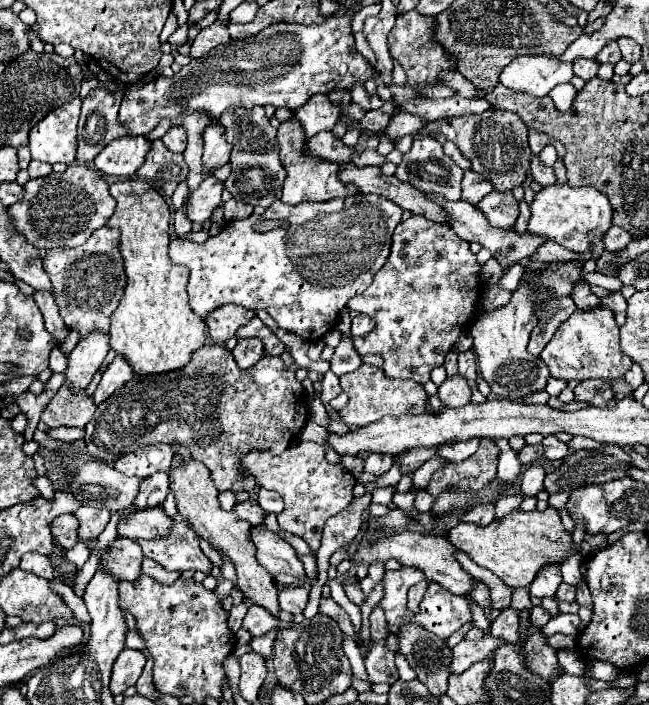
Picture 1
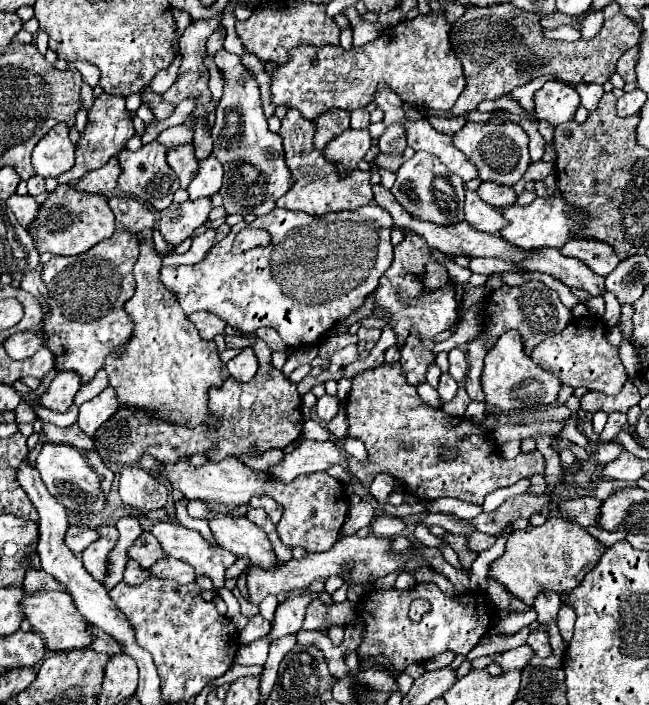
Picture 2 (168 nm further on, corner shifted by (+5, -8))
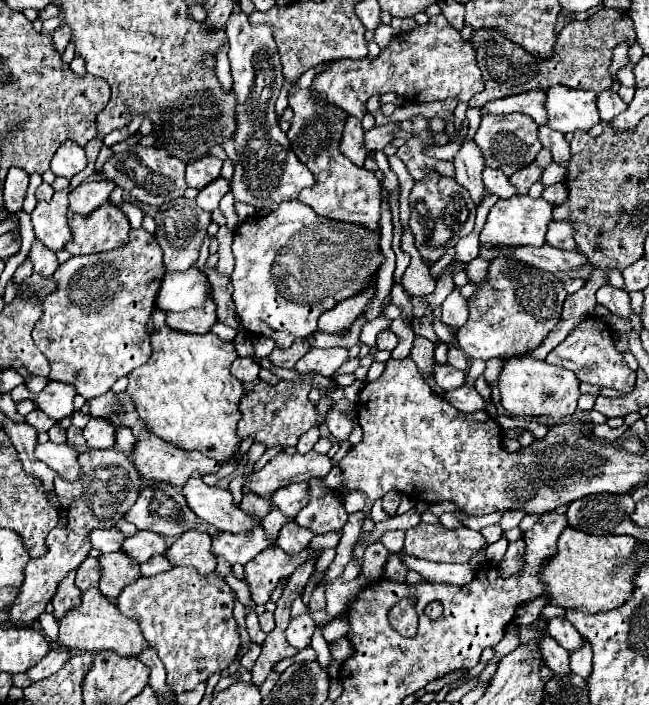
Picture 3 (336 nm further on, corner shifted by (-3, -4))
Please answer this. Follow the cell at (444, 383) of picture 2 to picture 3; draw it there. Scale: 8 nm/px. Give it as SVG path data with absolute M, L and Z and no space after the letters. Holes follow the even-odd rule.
M434 360L432 370L434 370L434 378L436 378L438 386L446 390L446 392L448 392L448 390L454 390L454 388L458 388L458 386L464 384L464 372L452 368L450 364L438 364L438 362Z

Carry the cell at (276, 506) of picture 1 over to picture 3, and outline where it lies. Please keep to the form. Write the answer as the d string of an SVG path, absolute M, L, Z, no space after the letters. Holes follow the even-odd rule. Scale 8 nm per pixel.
M308 482L288 484L288 488L276 490L270 500L272 506L282 510L286 516L296 516L308 504Z

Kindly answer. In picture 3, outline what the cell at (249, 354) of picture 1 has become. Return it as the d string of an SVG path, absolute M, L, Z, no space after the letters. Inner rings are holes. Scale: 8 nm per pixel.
M236 358L232 364L232 374L244 384L258 380L258 372L260 372L260 366L252 358Z

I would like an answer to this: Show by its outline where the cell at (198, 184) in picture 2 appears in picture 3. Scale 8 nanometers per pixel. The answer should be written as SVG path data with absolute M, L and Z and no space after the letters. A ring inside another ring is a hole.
M224 178L214 180L212 184L208 184L206 188L200 190L200 194L196 198L196 204L206 212L214 212L226 192L228 192L228 182Z

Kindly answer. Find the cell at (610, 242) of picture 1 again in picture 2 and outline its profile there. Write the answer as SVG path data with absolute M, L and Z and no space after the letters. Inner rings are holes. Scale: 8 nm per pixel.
M570 240L562 246L562 252L566 256L574 256L582 262L586 262L596 274L600 276L608 276L618 264L620 258L616 256L616 252L612 252L612 248L608 248L608 244L600 244L600 240Z

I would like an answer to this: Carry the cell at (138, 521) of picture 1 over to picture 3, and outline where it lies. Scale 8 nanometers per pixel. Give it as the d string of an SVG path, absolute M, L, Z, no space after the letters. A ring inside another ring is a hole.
M260 524L260 528L256 528L256 532L252 532L252 536L232 536L228 532L220 532L218 536L214 536L214 544L212 544L212 552L216 556L224 556L230 564L248 564L258 552L266 550L268 546L272 546L274 540L270 540Z

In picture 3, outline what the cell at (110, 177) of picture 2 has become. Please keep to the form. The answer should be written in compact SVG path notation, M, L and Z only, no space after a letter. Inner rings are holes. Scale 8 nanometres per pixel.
M104 178L92 180L92 182L82 182L80 186L76 186L70 192L68 208L70 208L70 212L76 212L80 216L88 216L96 208L100 208L100 204L108 202L112 190L114 190L114 184Z

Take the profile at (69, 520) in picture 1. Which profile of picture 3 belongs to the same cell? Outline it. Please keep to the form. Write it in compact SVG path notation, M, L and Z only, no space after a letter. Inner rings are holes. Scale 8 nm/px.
M118 528L112 530L94 530L90 534L90 542L94 548L98 548L100 552L108 554L108 552L116 552L122 548L124 542L124 534Z

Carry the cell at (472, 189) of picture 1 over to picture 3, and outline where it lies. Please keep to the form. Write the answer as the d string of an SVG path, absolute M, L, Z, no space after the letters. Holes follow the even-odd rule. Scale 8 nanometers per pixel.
M532 162L528 168L522 168L520 172L512 174L512 176L510 176L510 182L518 188L518 192L520 192L520 196L522 196L522 194L528 194L528 188L530 188L536 180L540 180L542 172L544 172L544 168L540 168L536 162Z

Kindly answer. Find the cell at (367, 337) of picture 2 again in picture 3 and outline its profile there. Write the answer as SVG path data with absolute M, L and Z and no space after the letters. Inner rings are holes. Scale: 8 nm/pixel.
M382 330L382 332L378 334L378 342L376 342L376 348L378 348L378 350L388 350L388 352L392 352L392 350L396 348L396 344L398 344L398 338L396 338L396 334L394 334L392 330Z

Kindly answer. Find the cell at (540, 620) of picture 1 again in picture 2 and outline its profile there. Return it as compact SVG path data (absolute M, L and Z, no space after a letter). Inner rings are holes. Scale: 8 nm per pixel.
M530 630L528 644L540 658L548 658L552 654L552 646L548 644L548 632L544 632L544 630Z

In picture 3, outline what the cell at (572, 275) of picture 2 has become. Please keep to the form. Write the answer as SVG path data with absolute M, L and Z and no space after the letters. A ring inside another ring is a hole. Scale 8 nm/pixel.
M606 284L596 292L596 300L598 300L598 304L606 306L612 314L616 314L620 318L628 320L632 314L630 296L626 290L618 290L618 288L612 288L610 284Z

